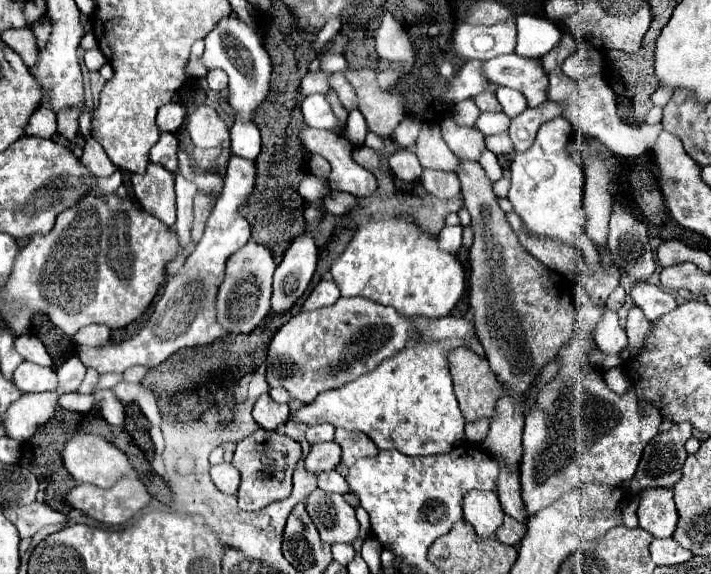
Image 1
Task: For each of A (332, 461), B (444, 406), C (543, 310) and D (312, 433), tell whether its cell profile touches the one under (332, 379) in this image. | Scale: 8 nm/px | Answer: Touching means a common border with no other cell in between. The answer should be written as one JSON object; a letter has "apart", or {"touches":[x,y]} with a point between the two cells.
{"A":"apart","B":{"touches":[380,363]},"C":{"touches":[474,329]},"D":"apart"}

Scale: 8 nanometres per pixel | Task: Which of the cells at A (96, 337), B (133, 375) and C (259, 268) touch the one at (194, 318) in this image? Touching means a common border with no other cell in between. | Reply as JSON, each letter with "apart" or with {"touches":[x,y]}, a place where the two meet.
{"A":{"touches":[92,346]},"B":{"touches":[136,365]},"C":{"touches":[221,284]}}

